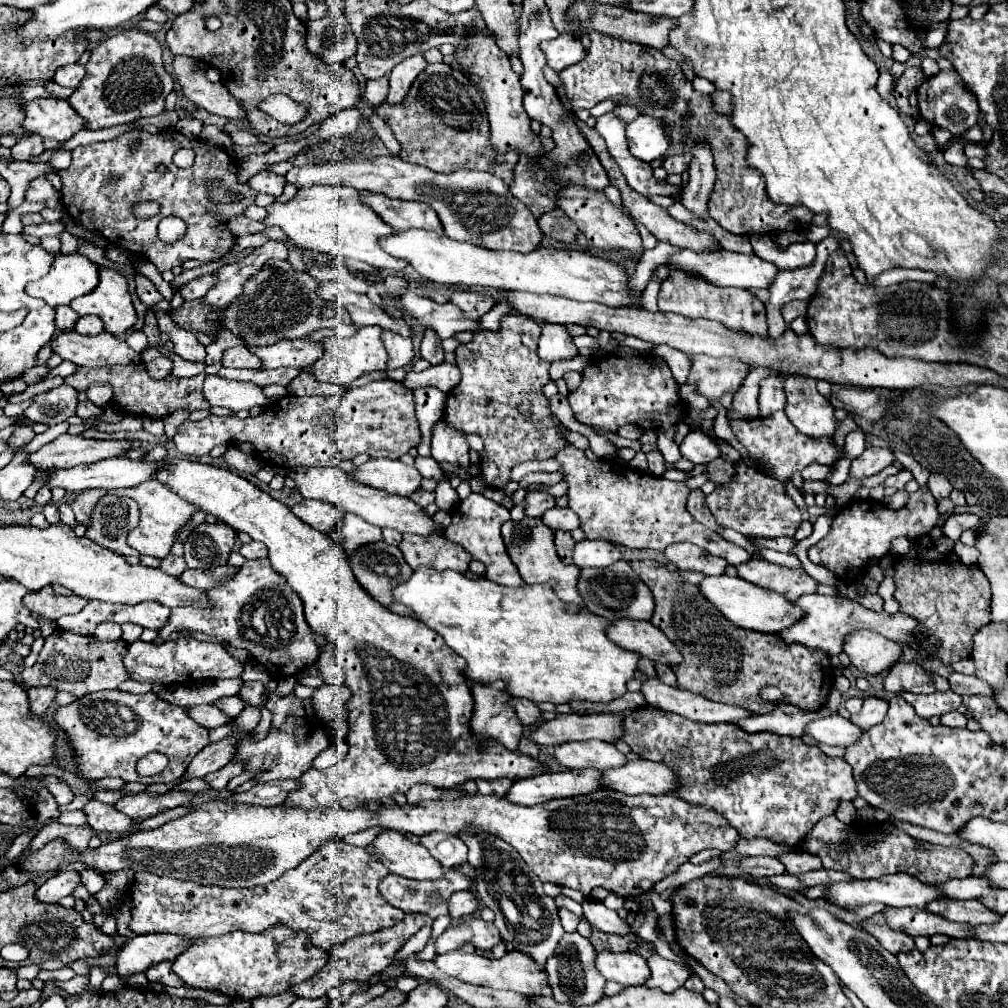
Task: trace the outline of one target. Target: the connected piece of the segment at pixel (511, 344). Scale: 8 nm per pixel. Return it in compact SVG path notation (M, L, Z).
M508 314L502 318L502 326L498 332L476 332L474 340L468 344L460 344L456 348L458 368L462 372L460 384L450 392L444 420L468 434L478 434L484 440L484 452L480 462L480 478L492 490L502 490L504 484L510 482L510 472L516 464L526 460L546 460L556 456L556 450L562 450L566 442L564 426L548 408L548 398L542 394L542 388L550 382L548 368L550 364L540 360L536 354L540 338L540 326L530 318L520 314Z

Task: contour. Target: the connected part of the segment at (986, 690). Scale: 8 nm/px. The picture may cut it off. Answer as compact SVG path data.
M950 674L948 678L950 682L950 690L958 692L958 694L984 694L984 696L992 696L993 691L991 686L984 680L976 678L976 676L966 676L966 674Z

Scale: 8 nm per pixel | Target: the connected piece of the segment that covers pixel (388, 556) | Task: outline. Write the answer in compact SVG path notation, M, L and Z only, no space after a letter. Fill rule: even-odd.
M384 540L362 546L350 556L352 572L368 594L384 606L394 602L392 590L412 576L412 568L406 564L398 546L390 546Z

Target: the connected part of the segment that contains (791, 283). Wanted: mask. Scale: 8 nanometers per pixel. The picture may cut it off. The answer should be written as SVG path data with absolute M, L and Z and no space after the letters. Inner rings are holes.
M826 238L816 246L818 254L810 266L778 272L776 280L768 286L770 300L766 302L770 338L778 338L786 330L786 324L782 322L782 316L780 316L782 304L792 300L806 300L806 302L812 300L820 282L820 274L824 272L824 262L838 246L840 242L836 238Z

